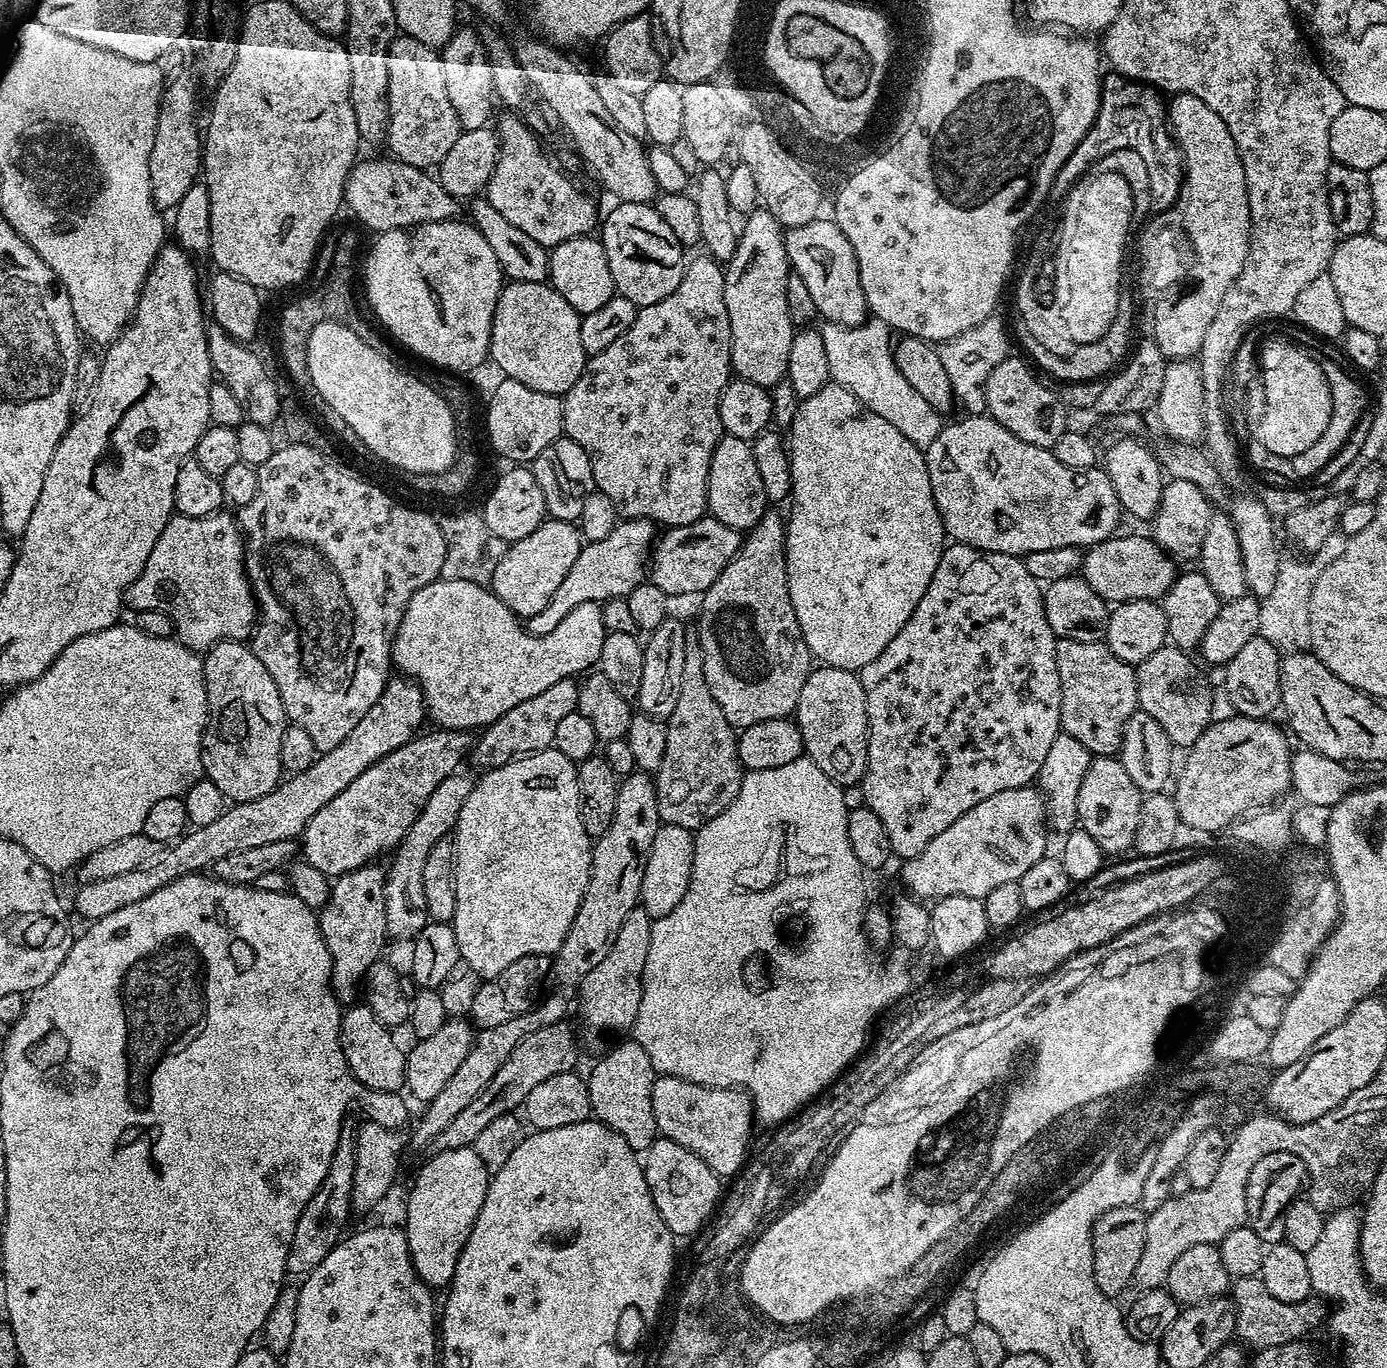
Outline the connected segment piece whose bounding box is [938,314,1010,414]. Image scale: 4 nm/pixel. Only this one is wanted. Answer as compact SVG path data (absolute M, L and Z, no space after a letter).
M993 314L978 326L958 334L954 338L943 341L938 351L942 358L942 366L950 378L952 394L957 405L960 404L968 414L980 414L986 408L986 394L984 383L994 374L994 366L998 362L1009 359L1008 352L1008 328L999 320L999 315Z

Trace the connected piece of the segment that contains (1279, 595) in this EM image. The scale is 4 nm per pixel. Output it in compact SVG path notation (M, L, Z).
M1341 530L1330 534L1309 558L1281 561L1274 588L1261 601L1258 634L1282 652L1305 651L1312 642L1310 638L1310 599L1314 583L1331 562L1337 561L1346 550L1348 535Z

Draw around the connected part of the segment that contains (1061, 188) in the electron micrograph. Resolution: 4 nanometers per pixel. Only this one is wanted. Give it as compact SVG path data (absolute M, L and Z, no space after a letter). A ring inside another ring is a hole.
M1112 70L1100 81L1100 105L1098 114L1090 126L1090 130L1078 142L1078 146L1066 158L1062 170L1052 183L1051 199L1057 202L1063 201L1068 195L1068 191L1076 185L1076 181L1089 175L1093 171L1092 163L1103 161L1104 157L1114 150L1129 148L1138 150L1142 154L1142 159L1146 161L1146 170L1150 174L1150 190L1152 191L1152 212L1165 212L1180 193L1181 173L1172 168L1163 168L1160 165L1160 156L1156 153L1156 124L1155 120L1162 116L1161 93L1157 89L1141 84L1138 80L1130 80L1127 76L1120 75Z

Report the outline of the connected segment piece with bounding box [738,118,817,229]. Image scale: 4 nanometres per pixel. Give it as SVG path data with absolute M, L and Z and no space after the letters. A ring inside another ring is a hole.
M760 118L752 123L745 123L738 132L739 163L750 170L759 203L767 208L770 214L774 214L778 223L783 224L785 229L806 226L816 219L816 185L801 171L800 165L776 144L776 140L773 140L769 133L768 128L760 127Z

